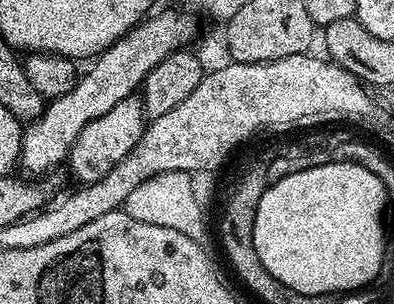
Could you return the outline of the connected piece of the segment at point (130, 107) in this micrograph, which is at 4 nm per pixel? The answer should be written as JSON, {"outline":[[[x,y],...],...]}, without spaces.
{"outline":[[[137,95],[116,102],[116,106],[108,110],[108,114],[100,114],[100,118],[88,122],[88,126],[80,130],[68,157],[70,172],[78,179],[77,183],[92,184],[104,178],[112,170],[112,166],[120,163],[138,145],[147,123],[146,110],[142,107],[141,99]]]}

